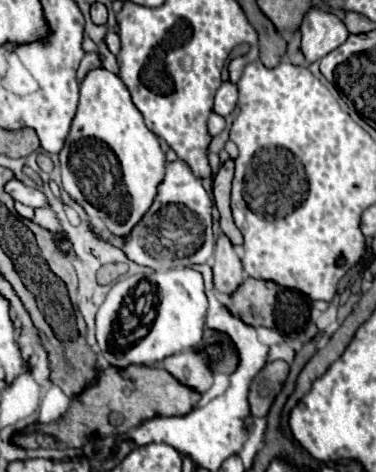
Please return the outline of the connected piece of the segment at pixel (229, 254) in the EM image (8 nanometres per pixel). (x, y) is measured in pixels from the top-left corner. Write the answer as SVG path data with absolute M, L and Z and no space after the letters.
M224 234L218 236L212 270L214 270L214 286L226 296L232 296L236 288L246 280L246 272L242 268L238 252Z

